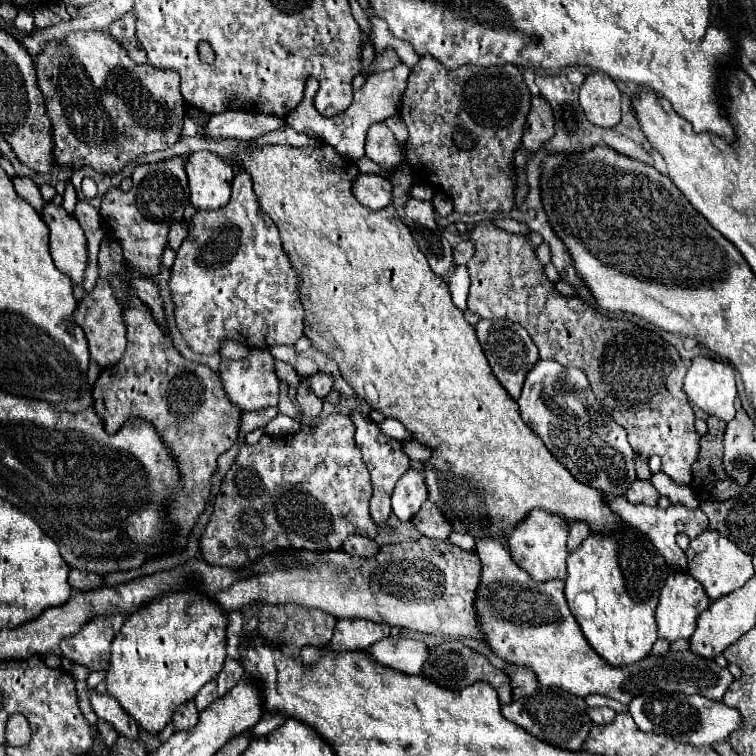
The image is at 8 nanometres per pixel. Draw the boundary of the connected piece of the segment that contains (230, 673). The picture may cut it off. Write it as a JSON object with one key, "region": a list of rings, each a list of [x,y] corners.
{"region":[[[225,658],[225,664],[223,664],[223,670],[219,672],[219,676],[217,676],[217,684],[219,684],[219,694],[221,696],[225,696],[227,692],[229,692],[229,688],[233,688],[233,686],[237,686],[239,684],[239,680],[243,678],[243,666],[237,662],[237,660],[233,660],[233,658]]]}

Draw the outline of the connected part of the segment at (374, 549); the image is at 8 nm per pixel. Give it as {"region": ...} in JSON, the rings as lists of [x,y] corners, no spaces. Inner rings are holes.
{"region":[[[349,536],[343,544],[343,550],[357,558],[373,558],[373,556],[377,556],[379,546],[365,536]]]}

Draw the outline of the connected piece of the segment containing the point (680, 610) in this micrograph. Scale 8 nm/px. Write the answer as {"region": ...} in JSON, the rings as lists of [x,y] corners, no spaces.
{"region":[[[675,570],[669,574],[661,596],[659,596],[659,606],[657,606],[657,626],[659,626],[659,636],[667,638],[669,642],[677,640],[677,638],[691,638],[695,628],[697,628],[697,616],[709,608],[711,600],[705,596],[705,590],[701,588],[701,584],[697,584],[697,580],[693,580],[693,576],[689,576],[687,570]]]}

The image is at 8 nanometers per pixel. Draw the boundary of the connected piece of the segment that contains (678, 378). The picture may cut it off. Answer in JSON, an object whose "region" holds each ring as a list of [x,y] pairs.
{"region":[[[485,218],[471,228],[469,240],[475,244],[475,256],[467,264],[471,274],[471,290],[467,298],[469,310],[479,314],[479,318],[509,318],[513,322],[519,322],[531,334],[541,358],[557,360],[563,366],[581,368],[587,374],[595,396],[609,410],[613,420],[627,430],[631,448],[647,456],[659,454],[663,460],[661,470],[677,484],[689,484],[691,464],[699,454],[699,434],[693,428],[693,408],[683,392],[683,378],[687,374],[687,368],[675,346],[665,342],[653,330],[639,328],[627,320],[607,318],[585,304],[581,298],[567,298],[559,294],[555,290],[555,284],[545,276],[543,264],[537,260],[537,248],[531,246],[523,234],[507,232]]]}

